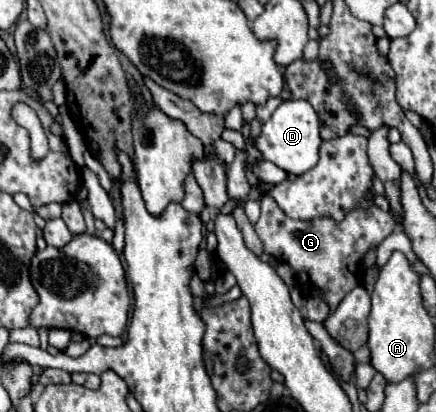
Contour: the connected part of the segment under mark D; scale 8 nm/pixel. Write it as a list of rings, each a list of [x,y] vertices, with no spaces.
[[[282,101],[280,107],[272,113],[272,117],[262,125],[260,135],[254,139],[256,149],[262,153],[264,161],[270,161],[284,169],[286,173],[304,175],[318,163],[320,149],[320,121],[316,111],[308,101]]]

